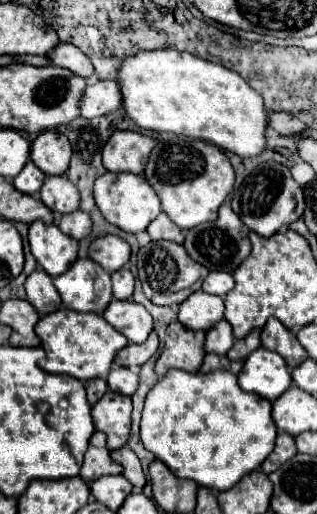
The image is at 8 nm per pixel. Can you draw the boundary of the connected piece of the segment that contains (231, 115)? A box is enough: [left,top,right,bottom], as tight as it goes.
[119,49,267,159]

